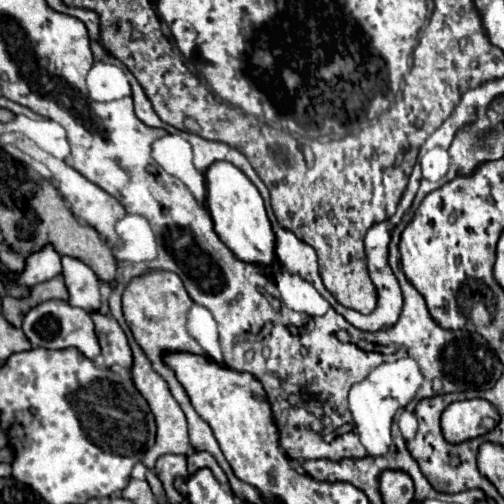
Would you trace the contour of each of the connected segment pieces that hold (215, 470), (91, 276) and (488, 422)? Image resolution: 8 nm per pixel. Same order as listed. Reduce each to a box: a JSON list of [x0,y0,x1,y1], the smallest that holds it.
[[186,450,228,484],[62,256,100,312],[442,398,500,444]]

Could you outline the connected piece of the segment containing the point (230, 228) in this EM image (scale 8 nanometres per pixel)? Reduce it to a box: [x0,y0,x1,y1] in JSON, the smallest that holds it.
[204,162,276,274]

